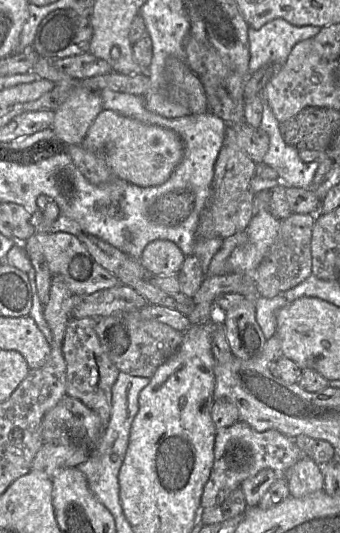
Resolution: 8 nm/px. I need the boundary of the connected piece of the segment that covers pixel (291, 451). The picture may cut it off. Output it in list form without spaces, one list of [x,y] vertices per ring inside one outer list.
[[[242,421],[217,430],[214,443],[214,461],[206,482],[199,509],[220,505],[232,491],[263,469],[273,470],[277,478],[283,478],[286,471],[304,456],[294,438],[277,430],[258,432]]]

